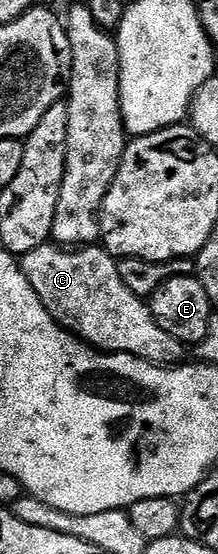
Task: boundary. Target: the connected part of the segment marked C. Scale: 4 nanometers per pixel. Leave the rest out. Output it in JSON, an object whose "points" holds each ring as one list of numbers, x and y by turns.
{"points":[[48,242,37,246,37,250,29,250,21,258,21,267,29,286,37,290,37,298,41,298,45,310,49,310,49,314,61,327,84,340,92,348,97,348,100,352,129,354,150,364,178,366,184,363,185,346,183,343,173,338,173,334,165,334,165,330,157,326,151,313,150,303,144,297,133,294,133,290,129,290,129,286,121,282,116,257,102,247,83,246,78,250,64,250]]}

